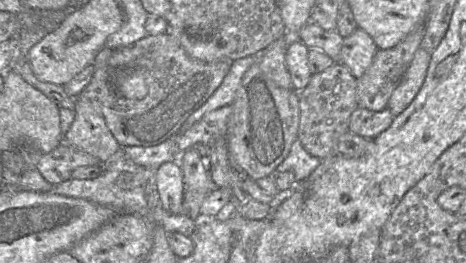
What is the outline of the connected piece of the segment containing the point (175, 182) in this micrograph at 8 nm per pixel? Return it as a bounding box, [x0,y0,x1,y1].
[153,162,185,214]

